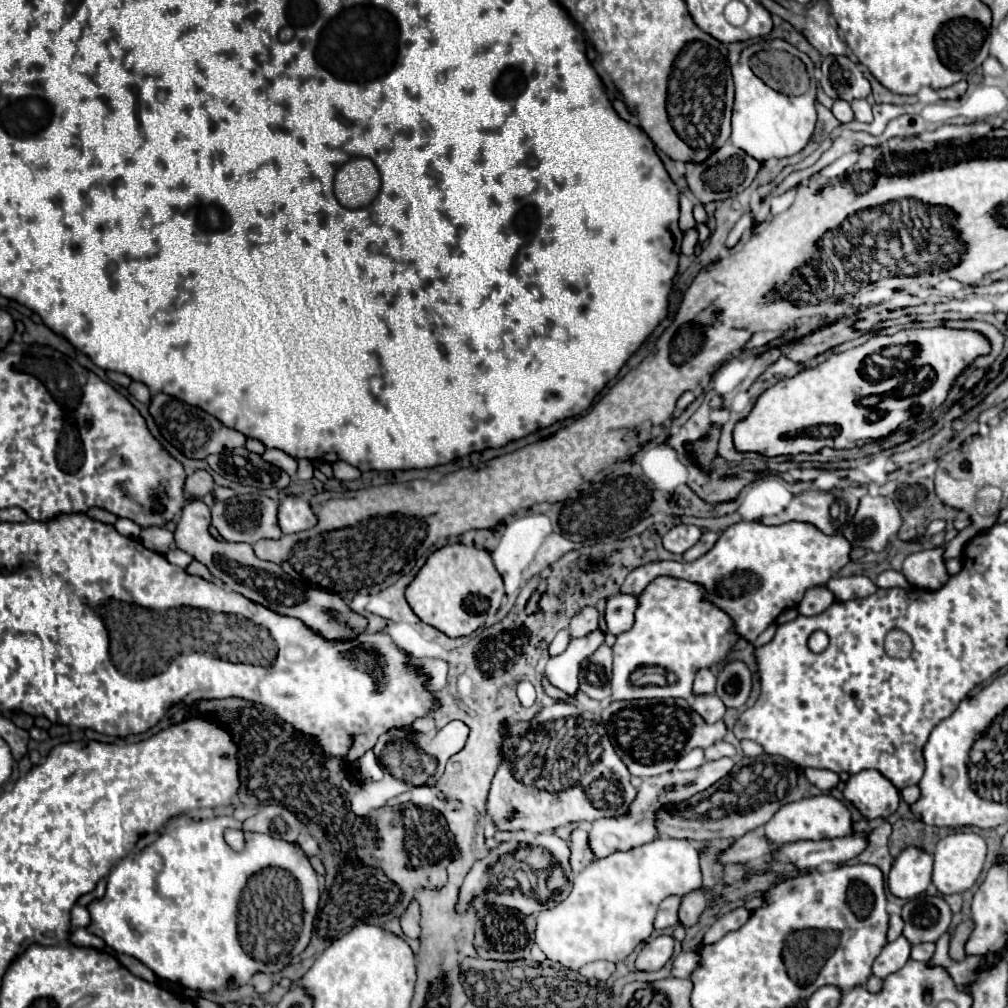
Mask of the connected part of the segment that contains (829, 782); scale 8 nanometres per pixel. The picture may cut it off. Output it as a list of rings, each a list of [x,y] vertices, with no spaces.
[[[806,768],[804,774],[810,780],[810,784],[814,784],[816,788],[820,788],[824,792],[832,790],[838,784],[838,780],[840,780],[836,772],[830,772],[830,770],[824,770],[824,768],[822,770],[820,768]]]

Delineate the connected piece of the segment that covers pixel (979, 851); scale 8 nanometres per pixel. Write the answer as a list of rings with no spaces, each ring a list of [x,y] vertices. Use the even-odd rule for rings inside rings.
[[[960,832],[946,836],[938,842],[936,852],[934,852],[934,874],[932,882],[938,888],[940,894],[956,894],[956,892],[966,892],[970,890],[986,862],[986,842],[974,832]]]

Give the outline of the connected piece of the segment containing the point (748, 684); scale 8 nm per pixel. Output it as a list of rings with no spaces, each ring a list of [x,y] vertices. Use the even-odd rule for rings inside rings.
[[[728,662],[718,674],[716,696],[726,704],[726,708],[740,708],[752,688],[752,674],[744,662]]]

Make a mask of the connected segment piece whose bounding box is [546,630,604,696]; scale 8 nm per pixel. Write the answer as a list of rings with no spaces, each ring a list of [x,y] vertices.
[[[560,630],[552,640],[550,654],[554,658],[550,658],[546,664],[546,676],[556,688],[564,690],[568,696],[576,696],[580,664],[582,660],[586,660],[586,656],[592,656],[596,652],[596,648],[604,642],[604,634],[596,630],[584,638],[576,638],[570,644],[568,642],[570,642],[568,630]]]

